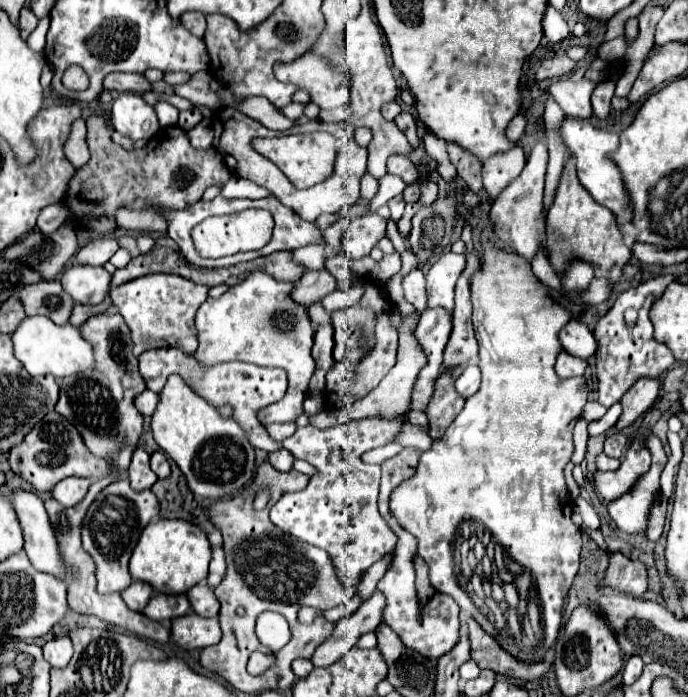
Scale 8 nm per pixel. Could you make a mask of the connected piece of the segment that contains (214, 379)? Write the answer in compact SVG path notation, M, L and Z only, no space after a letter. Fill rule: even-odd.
M165 347L165 349L149 349L145 353L139 355L139 371L145 379L147 389L161 393L161 389L165 387L165 381L169 379L169 375L177 373L181 375L181 379L201 397L209 399L215 407L219 405L229 405L233 409L233 417L237 421L241 421L245 433L249 435L249 443L257 449L263 449L267 453L279 451L281 443L277 443L275 439L269 437L267 429L259 423L257 419L257 411L279 401L285 391L287 391L287 375L283 369L271 369L271 367L259 367L259 365L251 365L251 363L217 363L217 365L201 365L195 355L185 353L179 347Z

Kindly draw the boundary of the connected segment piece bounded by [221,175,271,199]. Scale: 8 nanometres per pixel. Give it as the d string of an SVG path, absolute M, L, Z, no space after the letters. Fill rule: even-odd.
M237 175L231 177L231 181L221 189L221 197L225 199L237 199L237 197L249 197L249 199L259 199L271 195L267 189L261 189L259 185L253 185L251 181L239 179Z

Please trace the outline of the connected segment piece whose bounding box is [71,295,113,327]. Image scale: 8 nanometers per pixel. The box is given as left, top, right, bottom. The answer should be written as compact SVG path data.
M107 295L105 301L99 303L99 305L79 305L79 303L77 303L75 309L73 309L73 321L71 321L71 325L79 327L79 325L85 323L89 317L93 317L93 315L97 315L97 313L105 313L111 305L113 305L113 301L111 301L109 295Z

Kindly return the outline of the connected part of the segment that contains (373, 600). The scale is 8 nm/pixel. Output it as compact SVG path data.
M375 591L355 613L337 622L333 637L325 641L311 657L315 667L327 667L349 652L363 633L375 631L383 621L383 609L387 605L381 591Z

